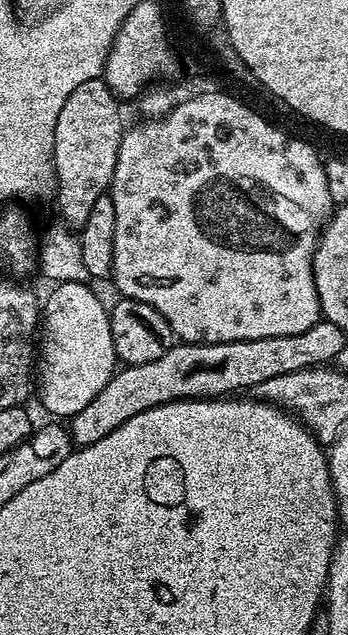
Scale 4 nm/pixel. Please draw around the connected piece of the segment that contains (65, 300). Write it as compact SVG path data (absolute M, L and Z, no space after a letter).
M63 282L57 284L54 289L54 292L43 300L43 319L39 324L39 367L35 372L35 384L43 406L51 414L72 414L83 410L83 406L87 406L87 402L91 402L91 398L95 398L95 394L99 394L99 390L107 386L119 361L111 342L111 322L107 304L92 292L92 287L79 282Z

